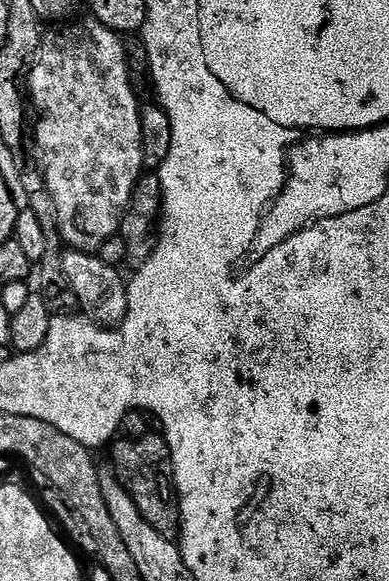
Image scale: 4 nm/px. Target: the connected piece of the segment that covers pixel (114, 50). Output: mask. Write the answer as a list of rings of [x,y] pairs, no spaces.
[[[86,16],[83,22],[67,21],[57,28],[50,28],[43,33],[42,46],[34,58],[34,66],[30,69],[28,75],[28,98],[36,109],[42,113],[42,119],[38,122],[38,146],[42,149],[42,162],[46,165],[46,175],[44,181],[46,191],[50,194],[52,204],[56,208],[58,217],[58,229],[60,238],[67,242],[70,250],[80,250],[83,252],[101,251],[101,246],[109,240],[110,237],[117,235],[122,229],[122,216],[126,213],[130,197],[134,195],[134,189],[139,178],[144,173],[144,163],[142,160],[142,112],[140,101],[134,95],[134,90],[130,87],[130,66],[126,63],[126,46],[123,35],[117,34],[112,28],[100,24],[92,16]]]

